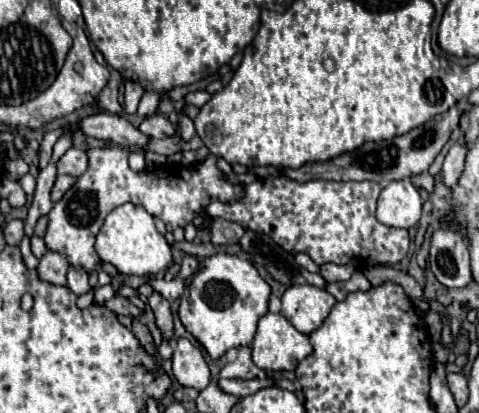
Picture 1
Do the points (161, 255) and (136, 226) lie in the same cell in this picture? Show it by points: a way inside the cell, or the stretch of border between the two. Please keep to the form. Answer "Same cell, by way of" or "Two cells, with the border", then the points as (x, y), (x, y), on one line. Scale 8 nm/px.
Same cell, by way of (152, 254)

